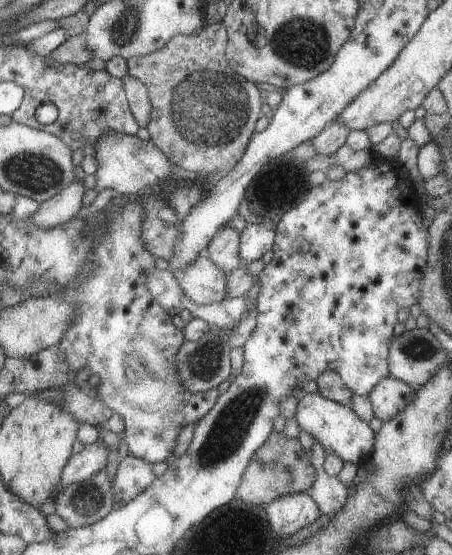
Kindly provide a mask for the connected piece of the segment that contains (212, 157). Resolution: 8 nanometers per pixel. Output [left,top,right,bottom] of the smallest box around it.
[126,21,262,179]

